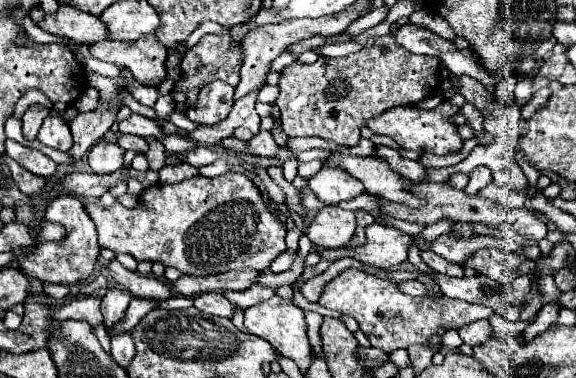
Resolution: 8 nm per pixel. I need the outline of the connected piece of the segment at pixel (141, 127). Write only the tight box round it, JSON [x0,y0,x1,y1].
[118,113,162,137]

